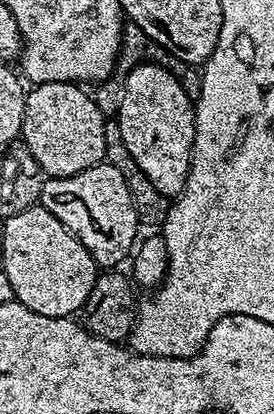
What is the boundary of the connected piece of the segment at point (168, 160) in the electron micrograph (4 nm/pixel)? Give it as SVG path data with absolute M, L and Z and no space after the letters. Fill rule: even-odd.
M140 63L133 69L129 75L123 76L124 80L124 95L118 100L118 111L120 107L120 115L118 115L118 122L122 133L122 143L129 149L130 154L134 157L134 161L138 163L138 169L145 175L153 185L154 189L166 195L167 197L175 197L184 192L184 186L188 180L188 171L192 168L192 146L196 140L196 109L194 106L193 96L188 96L188 91L167 71L164 67L159 67L156 63Z

